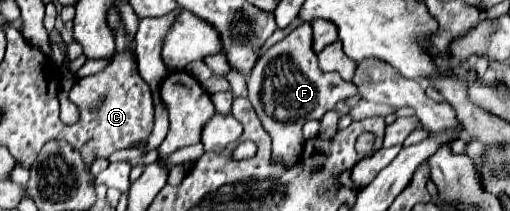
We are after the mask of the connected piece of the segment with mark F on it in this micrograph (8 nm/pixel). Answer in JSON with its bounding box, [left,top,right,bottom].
[248,24,358,164]

